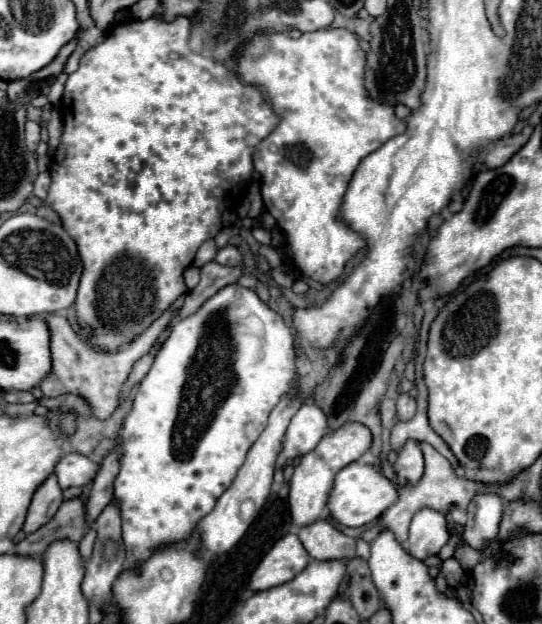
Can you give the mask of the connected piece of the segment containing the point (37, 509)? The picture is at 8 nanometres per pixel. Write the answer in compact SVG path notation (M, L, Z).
M49 475L35 491L29 511L27 511L27 519L23 525L25 533L33 533L35 529L43 527L61 507L63 503L63 489L57 483L55 475Z

